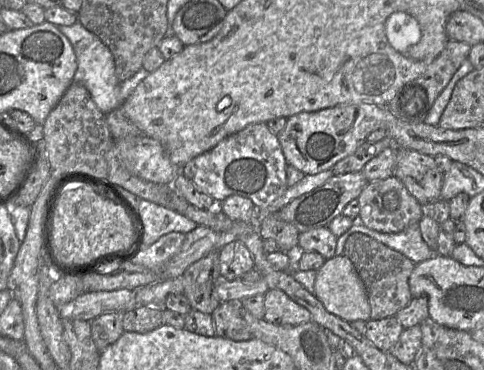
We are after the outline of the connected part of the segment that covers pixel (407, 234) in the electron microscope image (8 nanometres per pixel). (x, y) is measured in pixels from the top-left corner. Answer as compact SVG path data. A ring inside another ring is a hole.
M354 220L354 224L347 232L349 236L355 232L364 233L391 249L402 253L415 264L433 258L436 253L424 241L419 223L411 225L402 232L387 234L372 230L359 220Z

